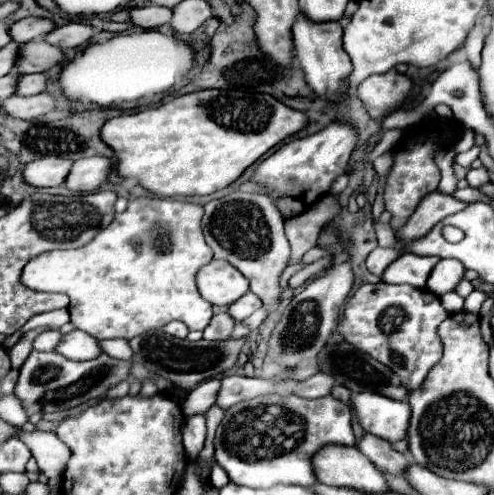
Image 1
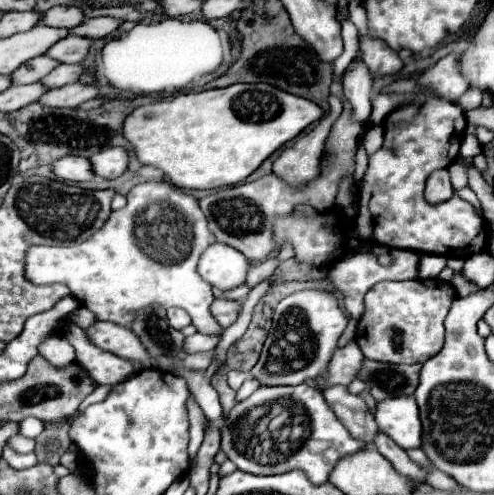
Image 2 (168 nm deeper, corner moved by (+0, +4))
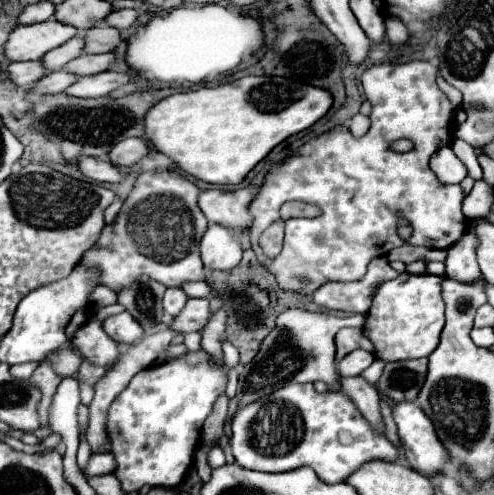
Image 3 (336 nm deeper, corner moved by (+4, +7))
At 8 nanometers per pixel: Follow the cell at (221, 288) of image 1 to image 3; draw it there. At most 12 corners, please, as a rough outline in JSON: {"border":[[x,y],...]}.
{"border":[[211,224],[201,240],[209,270],[233,270],[241,244]]}

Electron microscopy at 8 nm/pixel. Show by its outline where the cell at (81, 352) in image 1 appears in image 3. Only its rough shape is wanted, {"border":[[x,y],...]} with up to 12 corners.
{"border":[[129,312],[109,316],[103,330],[115,342],[137,344],[145,336]]}

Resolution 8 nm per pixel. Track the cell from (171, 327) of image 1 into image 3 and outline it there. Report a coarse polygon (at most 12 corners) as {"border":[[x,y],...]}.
{"border":[[169,288],[163,298],[165,312],[177,316],[187,304],[181,288]]}

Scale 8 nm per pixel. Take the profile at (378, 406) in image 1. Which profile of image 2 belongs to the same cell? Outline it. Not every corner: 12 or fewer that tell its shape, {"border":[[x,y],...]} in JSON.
{"border":[[413,397],[385,399],[375,421],[403,449],[419,449]]}

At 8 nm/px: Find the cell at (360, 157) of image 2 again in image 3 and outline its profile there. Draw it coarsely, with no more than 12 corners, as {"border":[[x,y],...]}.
{"border":[[357,113],[348,127],[355,137],[368,131],[370,119]]}

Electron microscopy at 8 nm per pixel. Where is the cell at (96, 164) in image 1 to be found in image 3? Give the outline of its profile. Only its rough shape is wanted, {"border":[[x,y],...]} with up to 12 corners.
{"border":[[143,138],[115,144],[107,158],[115,168],[139,162],[149,146]]}

